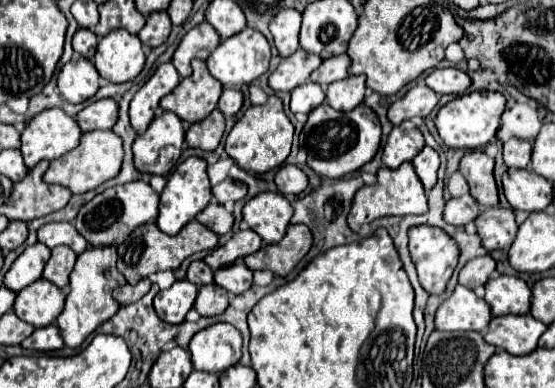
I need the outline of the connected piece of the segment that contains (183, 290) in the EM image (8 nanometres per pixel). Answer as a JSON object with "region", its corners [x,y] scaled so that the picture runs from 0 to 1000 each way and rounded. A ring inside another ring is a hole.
{"region":[[[330,719],[330,724],[315,724],[305,745],[286,750],[276,771],[276,791],[294,827],[308,838],[323,838],[330,832],[337,802],[348,791],[351,765],[355,765],[355,740]]]}

